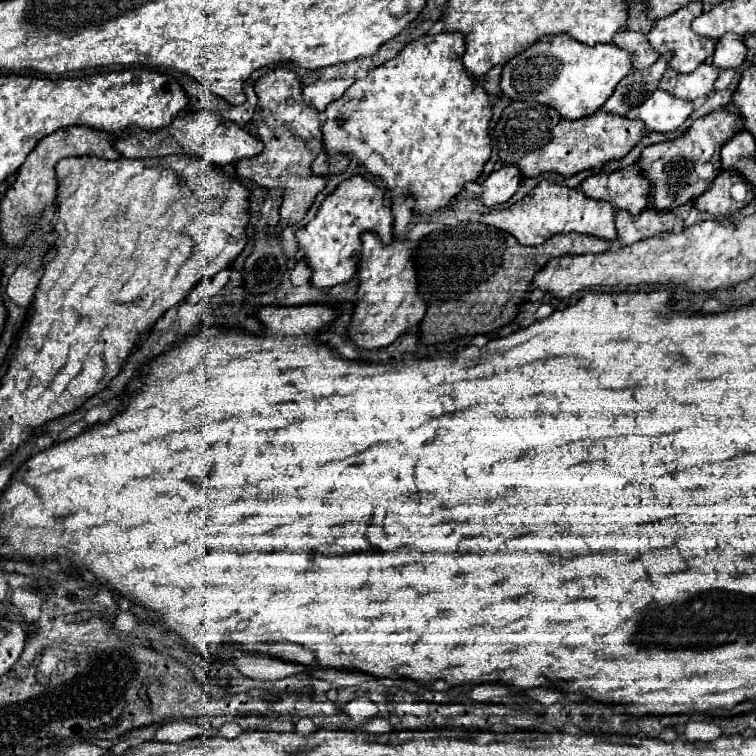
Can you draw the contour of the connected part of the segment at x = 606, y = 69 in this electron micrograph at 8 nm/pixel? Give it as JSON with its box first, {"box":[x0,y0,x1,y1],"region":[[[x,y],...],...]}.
{"box":[500,35,632,119],"region":[[[552,35],[552,37],[538,39],[532,47],[528,47],[520,55],[516,55],[510,63],[504,65],[500,89],[510,99],[538,101],[538,103],[554,107],[566,119],[582,119],[586,115],[596,113],[606,103],[606,99],[614,93],[616,85],[628,75],[630,69],[632,69],[632,55],[626,49],[616,47],[614,43],[602,43],[602,45],[590,47],[590,45],[582,45],[580,41],[574,41],[572,37],[566,37],[566,35]]]}

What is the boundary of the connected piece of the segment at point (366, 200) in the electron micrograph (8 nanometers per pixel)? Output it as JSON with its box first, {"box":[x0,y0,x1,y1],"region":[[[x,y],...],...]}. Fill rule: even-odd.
{"box":[296,175,392,287],"region":[[[354,175],[338,185],[338,189],[324,199],[316,217],[302,229],[296,231],[298,245],[306,251],[308,265],[312,267],[312,285],[314,287],[334,287],[338,283],[346,283],[356,275],[362,241],[360,235],[364,231],[376,231],[384,243],[392,239],[392,211],[386,205],[386,191],[364,179],[362,175]]]}

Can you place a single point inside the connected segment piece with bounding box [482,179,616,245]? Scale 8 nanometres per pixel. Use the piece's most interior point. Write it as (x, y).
(549, 208)

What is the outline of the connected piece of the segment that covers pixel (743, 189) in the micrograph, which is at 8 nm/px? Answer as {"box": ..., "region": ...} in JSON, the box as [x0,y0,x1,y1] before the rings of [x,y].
{"box":[696,169,749,217],"region":[[[726,169],[712,181],[712,189],[706,189],[706,193],[696,199],[696,209],[716,217],[728,217],[749,203],[748,193],[748,184],[740,173]]]}

